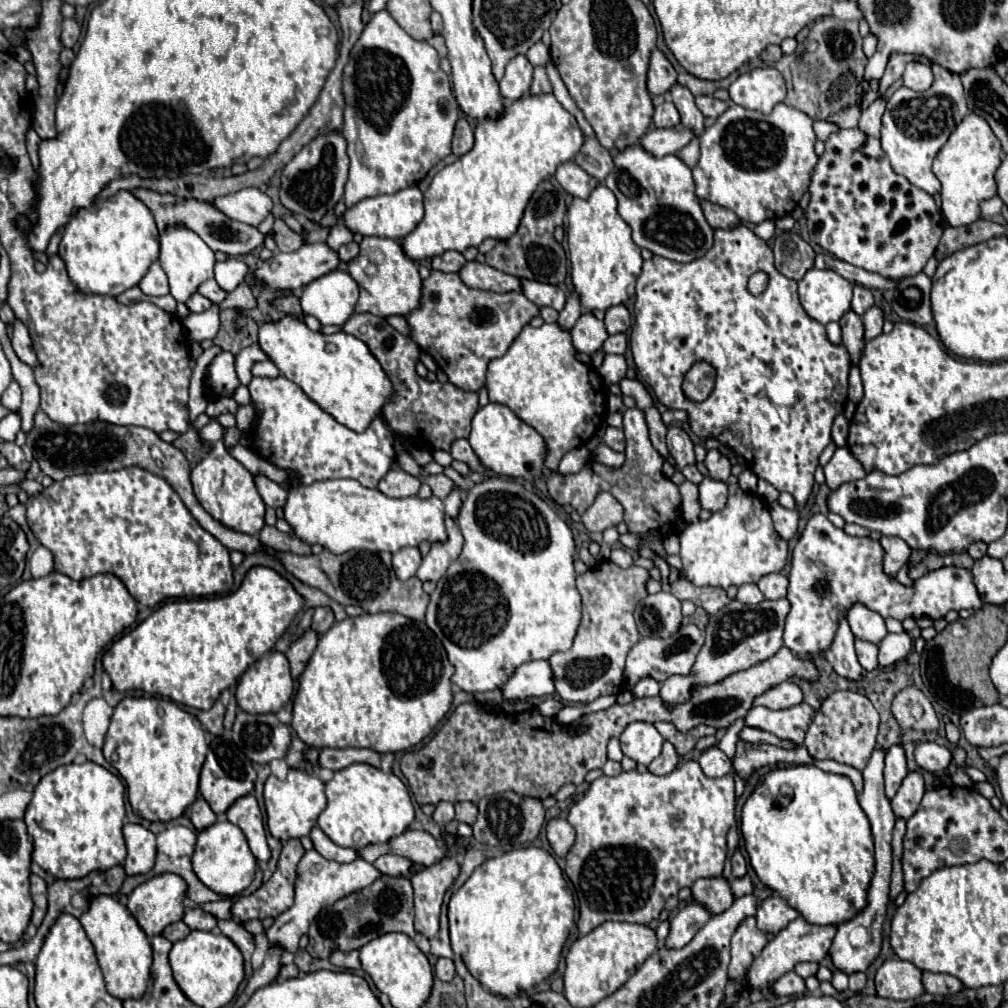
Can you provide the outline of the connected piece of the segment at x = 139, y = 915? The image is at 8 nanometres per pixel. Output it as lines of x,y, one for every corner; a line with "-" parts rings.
159,874
143,882
129,894
127,908
151,938
165,926
183,918
185,880
177,874

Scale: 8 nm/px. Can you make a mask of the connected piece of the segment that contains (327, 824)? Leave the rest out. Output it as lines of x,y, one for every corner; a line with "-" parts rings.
351,764
337,770
325,784
327,808
321,812
317,826
339,846
363,848
367,844
385,842
401,832
415,820
415,810
407,786
393,774
383,772
371,764

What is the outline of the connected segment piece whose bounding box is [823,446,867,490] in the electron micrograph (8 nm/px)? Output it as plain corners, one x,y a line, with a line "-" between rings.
847,446
837,448
835,454
833,454
833,458
829,460
829,464
823,470
825,470
827,486
831,490
837,490
841,484
845,484
849,480
859,480
861,476
867,474
863,470
863,466
859,464
859,460
849,452

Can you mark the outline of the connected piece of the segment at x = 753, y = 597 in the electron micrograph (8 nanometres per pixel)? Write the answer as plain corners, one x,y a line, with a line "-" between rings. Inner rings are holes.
743,584
743,586
739,586
737,600
743,602
743,604
747,604
747,606
755,606
755,604
761,604
765,600
765,596
757,588
757,584

